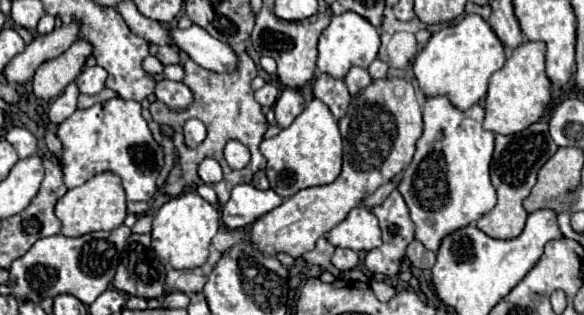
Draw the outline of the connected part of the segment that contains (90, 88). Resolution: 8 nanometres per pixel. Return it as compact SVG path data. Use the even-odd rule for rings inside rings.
M95 65L95 67L85 67L75 81L77 81L81 93L97 95L105 87L105 79L107 79L107 71L103 71L101 67Z

